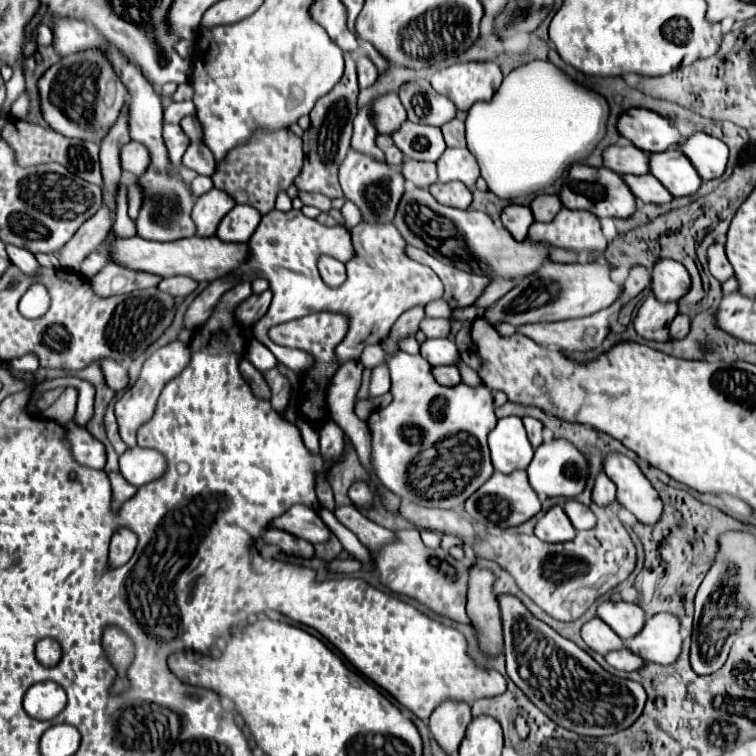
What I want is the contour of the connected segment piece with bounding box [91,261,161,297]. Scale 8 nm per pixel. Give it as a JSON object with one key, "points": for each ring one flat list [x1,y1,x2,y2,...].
{"points":[[109,261,93,279,91,285,97,295,111,297,111,295,123,295,131,293,135,289,147,289,155,287,161,281,161,277,153,273,137,273,131,269,125,269,123,265,117,265,115,261]]}

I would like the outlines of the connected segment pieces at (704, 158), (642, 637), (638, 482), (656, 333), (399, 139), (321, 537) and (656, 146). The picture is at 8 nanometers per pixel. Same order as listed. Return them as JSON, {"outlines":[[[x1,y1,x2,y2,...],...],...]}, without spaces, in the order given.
{"outlines":[[[693,133,679,145,679,149,689,157,697,173,701,173,701,179,707,181,723,175,729,157,729,149,723,141,707,133]],[[657,613,647,619,643,631,627,647,649,663,671,665,681,655,681,623,671,613]],[[611,453,605,459,605,473,617,485,617,501,641,523,655,525,661,519,663,501,633,459]],[[653,295,641,305,633,325,635,331,651,341,669,341,669,323,677,315,677,303,661,303]],[[405,121,391,137,401,153,415,161,437,161,445,151,445,141,439,127]],[[293,505,287,513,273,519,267,529,273,529,273,525,277,525,277,529,289,529,289,533,293,533,295,537,305,537,305,541,313,545,325,543,329,539,327,525,321,521,315,509,305,505]],[[627,109,617,121,617,131,621,137,629,139,637,149,647,153,665,151,677,147,685,137,671,127,667,119,649,109]]]}

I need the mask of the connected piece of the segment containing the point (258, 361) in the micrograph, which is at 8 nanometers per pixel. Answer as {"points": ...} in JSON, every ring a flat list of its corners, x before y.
{"points":[[251,339,247,341,247,347,245,347,245,357,259,369,259,371,267,371,267,369,273,369,277,359,275,355,263,345,259,343,257,339]]}

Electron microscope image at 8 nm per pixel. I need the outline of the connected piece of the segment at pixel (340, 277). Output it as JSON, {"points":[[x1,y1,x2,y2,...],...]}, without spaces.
{"points":[[321,255,319,261,317,261,317,269,319,269,319,275,323,279,325,285,329,287,339,287,343,281,345,281,345,265,329,255]]}

